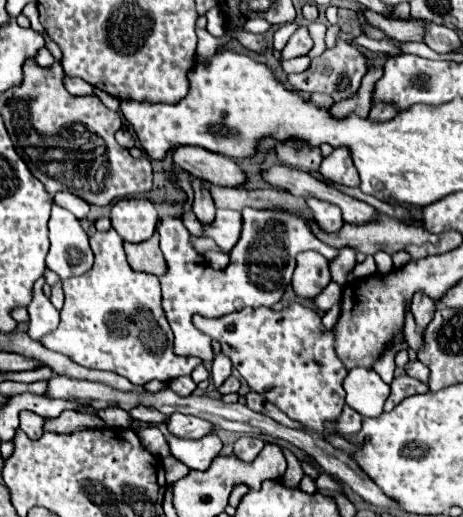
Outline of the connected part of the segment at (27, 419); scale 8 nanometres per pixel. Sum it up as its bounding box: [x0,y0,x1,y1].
[19,412,43,440]

